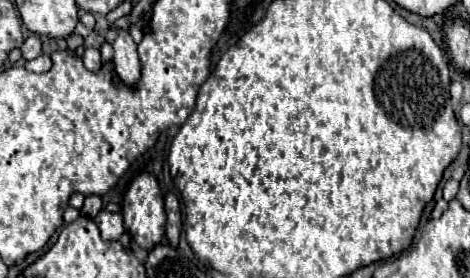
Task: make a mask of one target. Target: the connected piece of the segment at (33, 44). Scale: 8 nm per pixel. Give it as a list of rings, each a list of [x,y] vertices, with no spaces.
[[[28,36],[22,46],[20,46],[20,52],[22,52],[22,60],[32,60],[32,58],[38,58],[42,54],[42,48],[40,48],[40,38],[38,36]]]

